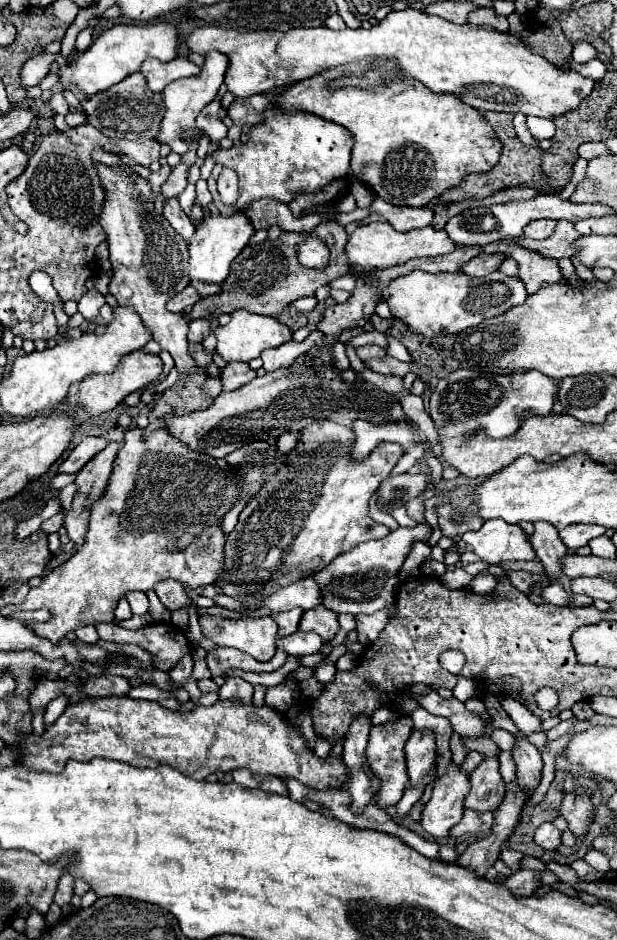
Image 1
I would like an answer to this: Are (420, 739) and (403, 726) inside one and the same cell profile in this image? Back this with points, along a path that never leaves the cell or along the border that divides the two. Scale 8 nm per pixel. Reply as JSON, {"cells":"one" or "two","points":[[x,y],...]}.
{"cells":"two","points":[[408,785],[409,775],[407,772],[406,754],[404,749],[407,740],[411,737],[411,734],[414,732],[414,730]]}

